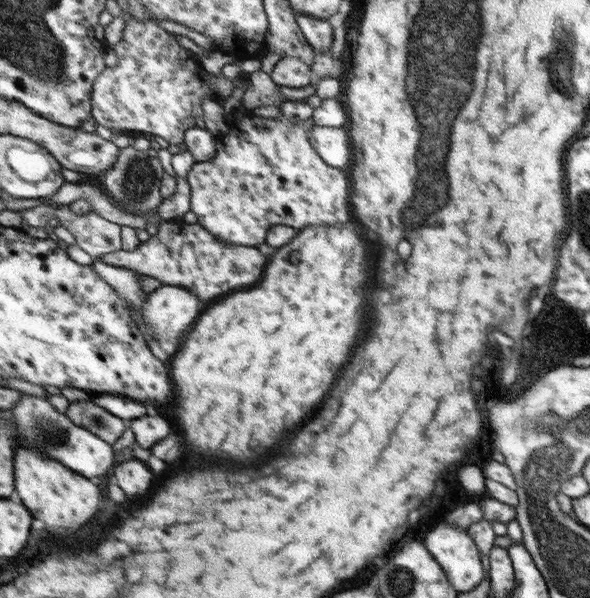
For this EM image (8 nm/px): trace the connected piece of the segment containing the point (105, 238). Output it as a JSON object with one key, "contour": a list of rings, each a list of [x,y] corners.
{"contour":[[[61,206],[57,208],[54,224],[59,222],[70,230],[78,245],[95,261],[101,256],[123,250],[122,225],[109,221],[99,212],[79,215],[73,212],[71,206]]]}

